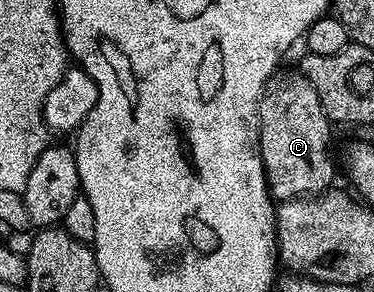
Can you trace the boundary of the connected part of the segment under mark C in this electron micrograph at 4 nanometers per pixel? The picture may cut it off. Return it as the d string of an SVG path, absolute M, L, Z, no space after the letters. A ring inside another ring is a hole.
M282 71L272 75L259 103L259 152L267 173L267 189L276 201L318 197L334 184L335 163L327 148L333 124L321 105L321 97L317 97L317 89L309 85L303 72Z

